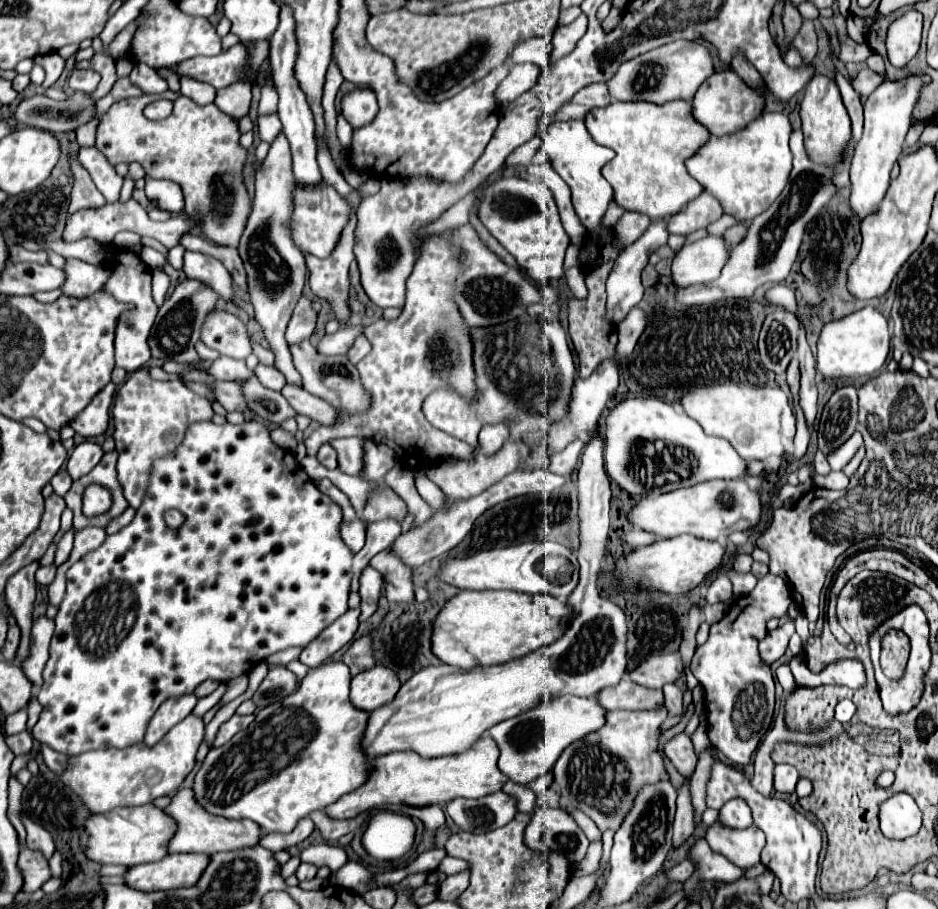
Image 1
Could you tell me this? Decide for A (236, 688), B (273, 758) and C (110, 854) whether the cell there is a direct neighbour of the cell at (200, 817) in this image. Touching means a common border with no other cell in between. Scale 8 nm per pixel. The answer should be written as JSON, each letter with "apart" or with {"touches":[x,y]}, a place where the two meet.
{"A":"apart","B":{"touches":[225,816]},"C":{"touches":[176,829]}}

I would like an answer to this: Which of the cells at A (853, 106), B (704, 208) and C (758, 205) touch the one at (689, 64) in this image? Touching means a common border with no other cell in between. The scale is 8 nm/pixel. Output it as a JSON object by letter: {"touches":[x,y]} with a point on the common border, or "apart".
{"A":"apart","B":"apart","C":"apart"}

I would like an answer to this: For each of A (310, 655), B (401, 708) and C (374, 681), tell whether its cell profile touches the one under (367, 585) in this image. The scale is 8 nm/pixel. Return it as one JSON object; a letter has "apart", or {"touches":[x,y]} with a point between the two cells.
{"A":{"touches":[359,614]},"B":"apart","C":"apart"}

